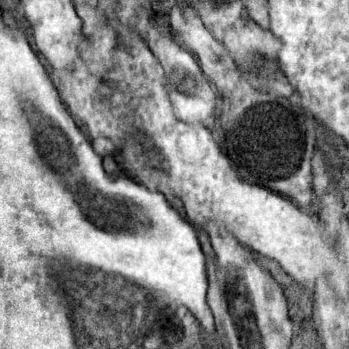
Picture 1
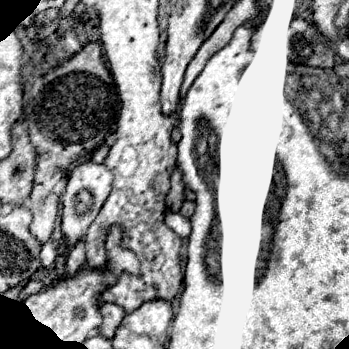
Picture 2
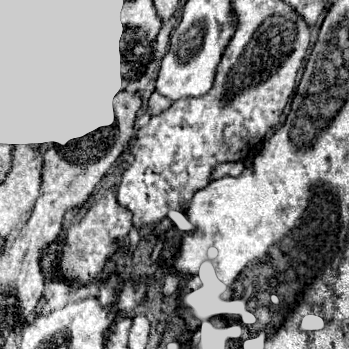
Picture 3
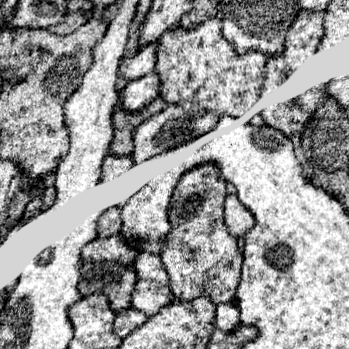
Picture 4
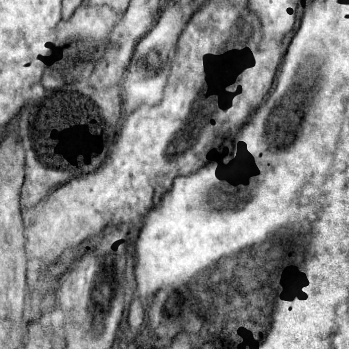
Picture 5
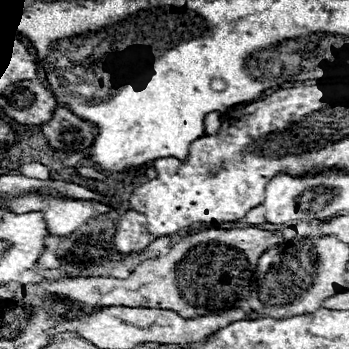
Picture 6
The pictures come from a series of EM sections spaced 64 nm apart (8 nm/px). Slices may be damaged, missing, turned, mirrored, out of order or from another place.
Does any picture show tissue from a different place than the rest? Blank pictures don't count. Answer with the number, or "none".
4

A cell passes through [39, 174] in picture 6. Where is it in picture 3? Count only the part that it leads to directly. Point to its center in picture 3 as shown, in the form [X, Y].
[138, 334]

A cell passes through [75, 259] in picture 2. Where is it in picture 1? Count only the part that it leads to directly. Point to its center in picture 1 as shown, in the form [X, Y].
[146, 30]

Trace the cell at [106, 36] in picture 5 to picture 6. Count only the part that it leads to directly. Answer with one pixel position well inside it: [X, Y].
[295, 278]

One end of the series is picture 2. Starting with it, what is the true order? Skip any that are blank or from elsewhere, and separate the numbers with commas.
2, 1, 5, 6, 3

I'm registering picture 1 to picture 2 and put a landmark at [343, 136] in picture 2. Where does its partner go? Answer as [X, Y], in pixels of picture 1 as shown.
[94, 299]

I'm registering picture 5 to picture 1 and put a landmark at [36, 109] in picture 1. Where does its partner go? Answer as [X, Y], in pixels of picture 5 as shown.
[297, 88]

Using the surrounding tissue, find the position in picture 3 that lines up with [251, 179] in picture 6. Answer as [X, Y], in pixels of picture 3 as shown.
[186, 118]

